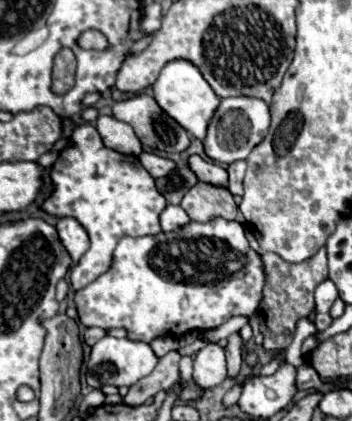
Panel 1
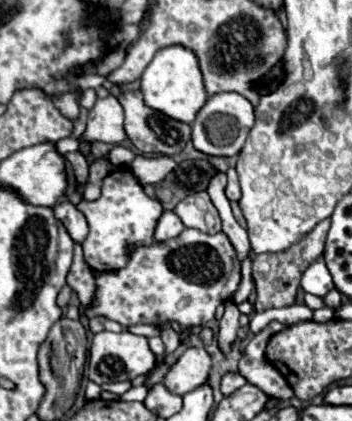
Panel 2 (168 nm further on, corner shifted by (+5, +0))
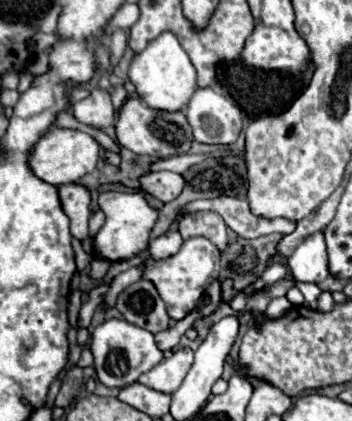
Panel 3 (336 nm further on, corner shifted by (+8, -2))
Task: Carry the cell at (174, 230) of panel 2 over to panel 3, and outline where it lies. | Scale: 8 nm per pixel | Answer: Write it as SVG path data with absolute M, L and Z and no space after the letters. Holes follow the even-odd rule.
M166 232L164 236L150 240L150 258L164 260L168 256L174 256L180 250L182 236L178 232Z

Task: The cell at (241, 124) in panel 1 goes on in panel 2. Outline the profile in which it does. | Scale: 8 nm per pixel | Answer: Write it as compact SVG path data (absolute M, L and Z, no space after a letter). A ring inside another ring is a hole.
M221 92L209 98L205 106L199 110L197 118L191 124L191 140L193 146L207 156L237 156L253 124L255 124L253 104L241 94Z

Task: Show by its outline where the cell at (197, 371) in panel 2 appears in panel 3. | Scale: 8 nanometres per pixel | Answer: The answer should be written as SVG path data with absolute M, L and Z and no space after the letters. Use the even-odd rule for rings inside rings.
M180 348L170 358L164 358L150 372L142 374L138 378L138 382L152 388L152 390L172 394L182 384L182 380L186 376L186 372L190 370L192 362L194 362L194 352L190 348Z

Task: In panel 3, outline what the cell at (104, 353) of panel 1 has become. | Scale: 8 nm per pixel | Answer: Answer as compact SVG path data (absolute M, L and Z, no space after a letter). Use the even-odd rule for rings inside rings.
M110 318L102 322L100 326L96 326L92 340L90 340L90 350L94 354L94 368L96 368L100 382L104 386L116 386L116 388L134 384L140 374L148 372L150 368L160 364L160 360L164 358L162 350L154 342L152 332L140 326L128 324L126 320L118 320L118 318Z

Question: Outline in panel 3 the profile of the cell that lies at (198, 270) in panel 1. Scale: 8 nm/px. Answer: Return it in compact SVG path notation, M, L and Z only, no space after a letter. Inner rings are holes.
M190 238L184 240L184 244L180 246L178 254L166 258L166 260L144 260L146 264L146 272L144 278L154 282L158 294L162 296L162 300L166 302L166 310L168 316L174 320L184 318L200 300L200 296L206 292L208 284L212 280L216 280L222 272L222 262L220 262L220 250L204 238Z

